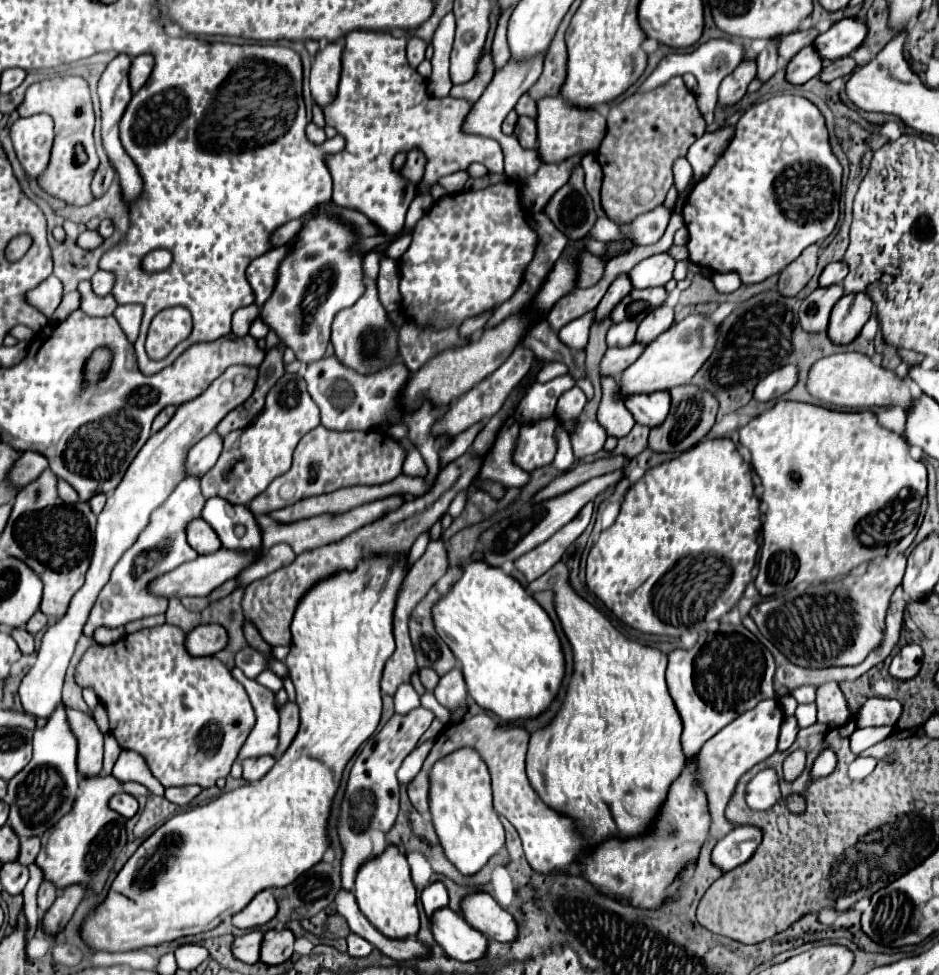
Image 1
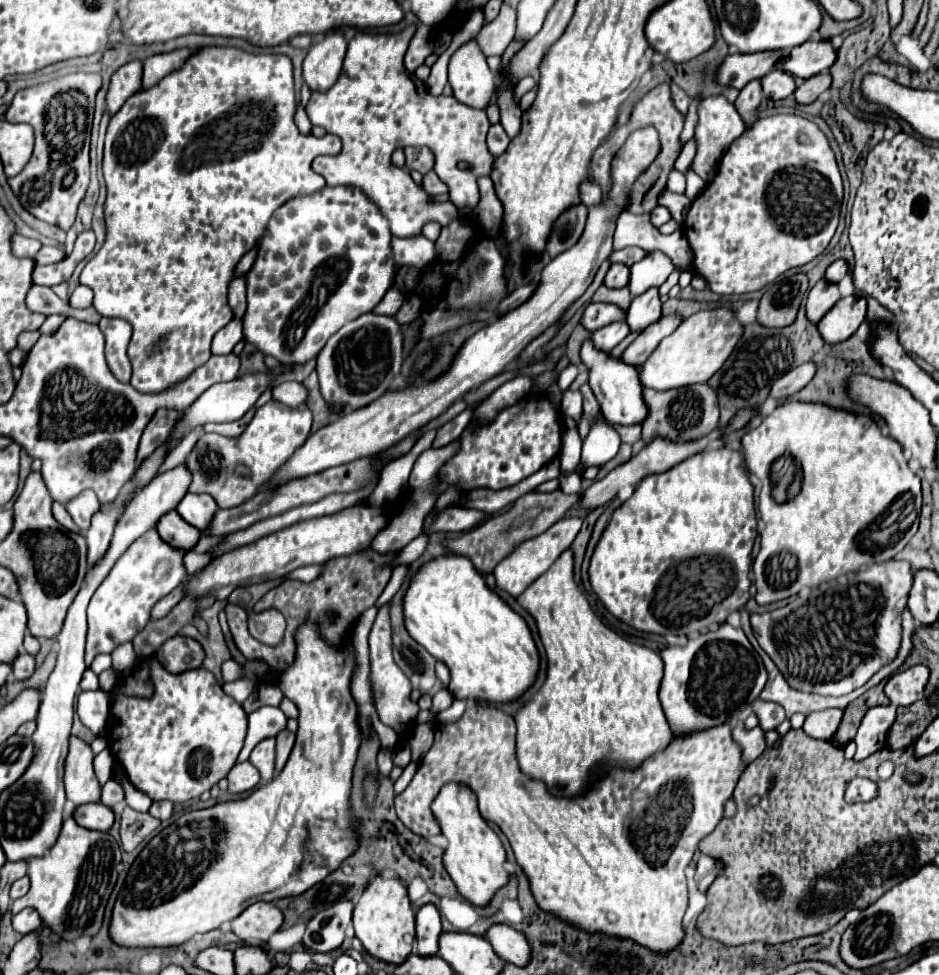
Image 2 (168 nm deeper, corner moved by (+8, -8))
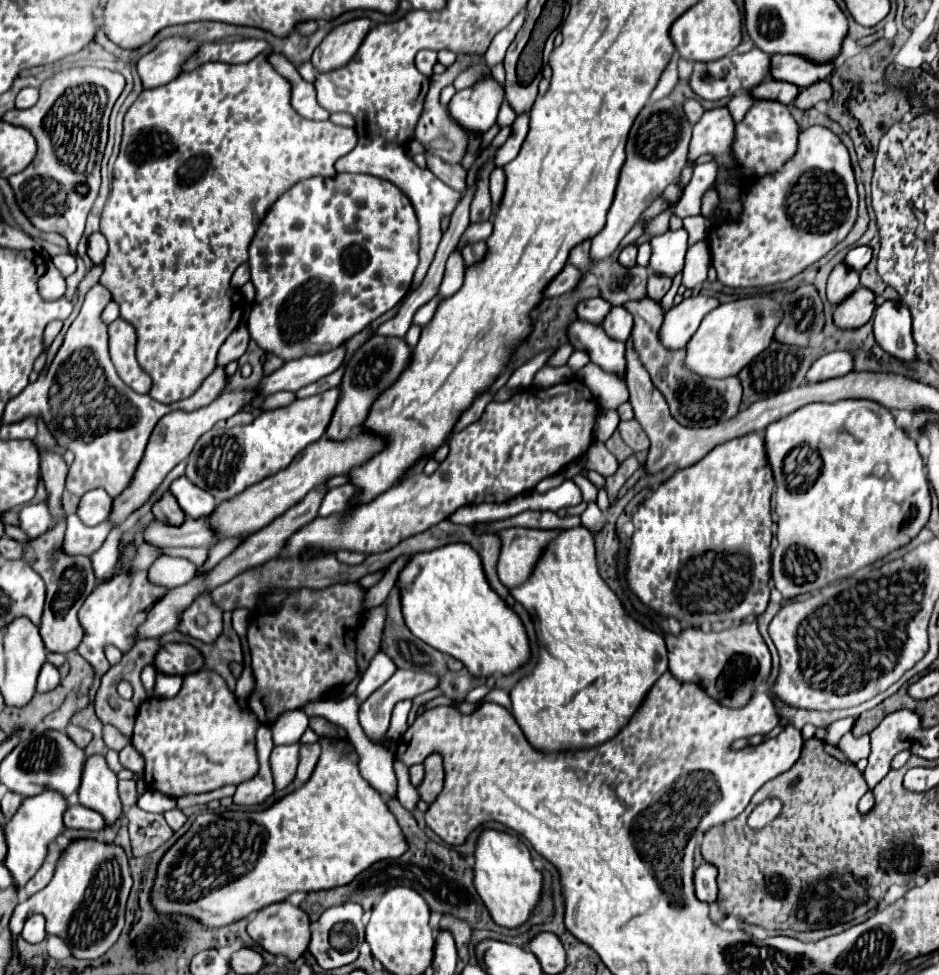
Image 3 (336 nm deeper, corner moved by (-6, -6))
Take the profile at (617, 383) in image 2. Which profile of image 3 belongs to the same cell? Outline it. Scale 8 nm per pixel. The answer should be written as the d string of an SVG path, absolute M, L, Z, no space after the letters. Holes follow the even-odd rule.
M576 319L566 327L568 341L574 345L574 349L586 351L590 361L600 365L602 369L608 369L610 373L626 373L624 369L624 349L626 345L620 341L610 339L600 325Z

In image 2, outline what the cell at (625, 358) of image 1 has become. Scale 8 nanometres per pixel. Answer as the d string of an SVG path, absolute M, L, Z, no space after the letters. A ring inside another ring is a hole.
M664 315L658 323L652 323L650 327L646 327L646 331L642 331L626 349L624 353L620 355L622 363L628 363L628 365L642 365L650 351L654 351L654 347L666 337L670 335L678 325L680 325L680 315Z

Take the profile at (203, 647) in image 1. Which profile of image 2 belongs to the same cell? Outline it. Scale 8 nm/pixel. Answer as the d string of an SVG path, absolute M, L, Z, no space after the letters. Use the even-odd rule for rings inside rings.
M176 635L176 637L170 637L170 641L166 641L156 651L156 657L170 673L182 673L188 669L202 667L202 661L206 655L202 645L196 639Z

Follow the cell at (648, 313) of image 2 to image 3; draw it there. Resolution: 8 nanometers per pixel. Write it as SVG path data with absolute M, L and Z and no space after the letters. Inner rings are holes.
M650 273L650 277L648 277L648 297L654 299L654 301L660 301L666 295L666 291L670 289L670 285L672 285L670 277Z

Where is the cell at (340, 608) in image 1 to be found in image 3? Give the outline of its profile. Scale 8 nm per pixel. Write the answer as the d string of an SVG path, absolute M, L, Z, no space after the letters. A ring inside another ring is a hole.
M320 739L322 745L322 755L320 761L310 777L310 781L292 791L290 795L286 795L284 799L280 799L278 803L274 803L270 809L262 811L262 813L246 813L246 811L224 811L224 813L214 813L214 811L206 811L202 815L196 817L196 821L192 823L192 827L188 829L188 833L178 839L162 857L160 865L158 865L158 875L156 875L156 883L152 889L152 903L156 905L156 909L160 909L160 913L188 913L190 917L196 917L198 921L204 921L204 925L212 925L212 927L222 927L222 925L230 925L234 921L240 921L252 913L256 913L258 909L270 905L270 903L278 903L288 899L292 893L296 891L322 891L322 889L332 889L332 887L340 887L340 885L348 885L354 881L356 875L360 875L362 871L366 871L370 865L374 865L376 861L382 859L398 859L402 853L408 851L408 843L404 839L404 833L396 821L396 817L392 815L392 811L388 809L386 801L380 797L380 793L376 789L370 787L370 783L360 775L358 771L358 757L352 745L344 743L344 741L328 741L328 739Z

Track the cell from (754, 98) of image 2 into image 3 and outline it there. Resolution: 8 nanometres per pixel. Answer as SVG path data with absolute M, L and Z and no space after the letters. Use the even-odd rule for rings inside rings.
M754 101L754 105L748 109L746 117L736 125L734 131L730 149L736 169L730 171L730 177L738 181L740 189L744 189L754 179L780 171L782 165L788 163L798 151L798 135L800 127L786 105L780 105L778 101Z

